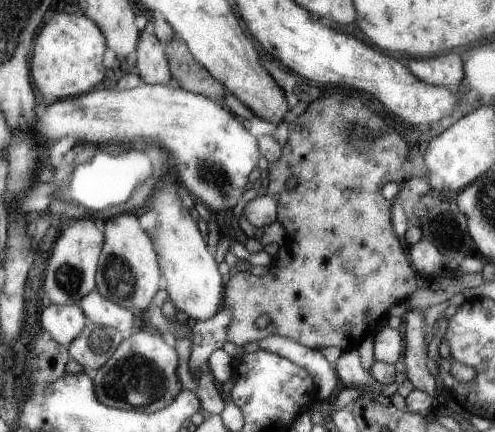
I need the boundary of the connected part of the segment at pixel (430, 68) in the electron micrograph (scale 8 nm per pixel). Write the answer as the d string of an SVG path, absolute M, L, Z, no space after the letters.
M456 53L414 59L408 65L414 69L414 73L418 73L418 77L422 77L422 81L430 81L432 85L450 85L450 88L454 88L465 77L462 58Z

